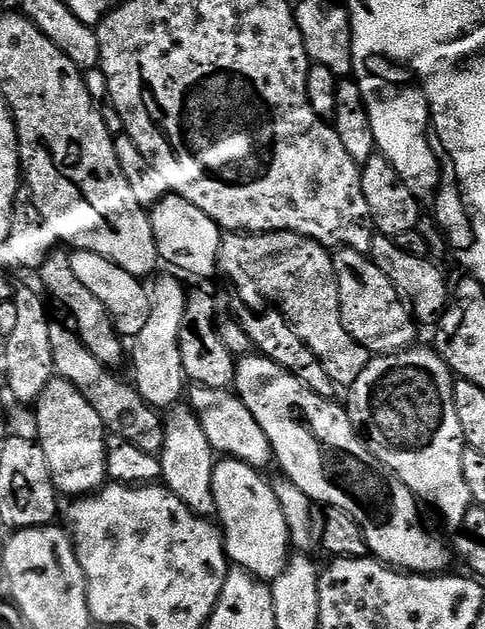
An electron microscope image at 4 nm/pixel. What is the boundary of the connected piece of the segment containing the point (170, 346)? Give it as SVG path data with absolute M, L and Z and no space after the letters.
M156 275L150 281L152 284L149 284L147 293L151 303L149 306L149 322L145 322L145 330L141 330L141 334L133 337L135 349L132 352L130 349L129 352L129 364L131 360L132 366L135 367L133 387L141 394L143 401L156 410L167 410L178 405L182 401L179 400L182 396L184 399L185 388L183 392L183 384L185 385L187 380L181 362L179 339L181 338L181 326L185 318L188 289L183 288L182 282L184 283L184 281L178 275L170 275Z

